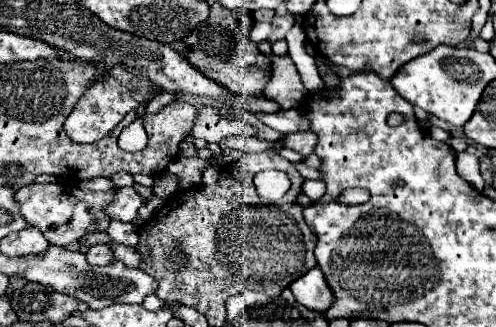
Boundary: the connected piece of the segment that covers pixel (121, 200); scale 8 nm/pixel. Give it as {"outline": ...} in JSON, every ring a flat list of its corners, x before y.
{"outline":[[118,188,114,202,104,210,112,220,118,222,134,222,138,216,138,210,148,200,142,198,134,188]]}

